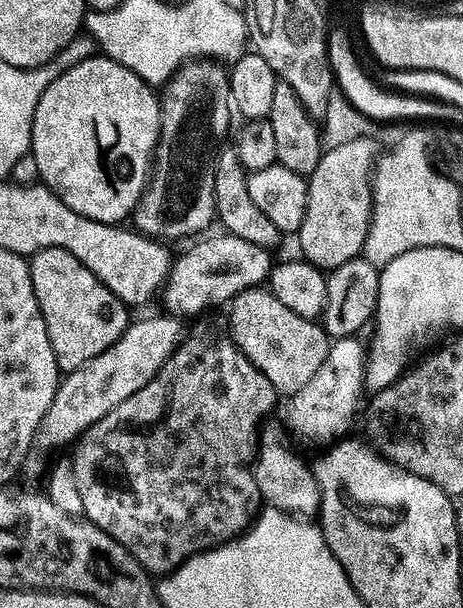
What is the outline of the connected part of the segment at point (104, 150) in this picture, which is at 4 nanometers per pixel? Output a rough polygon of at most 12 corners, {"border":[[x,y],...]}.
{"border":[[110,57],[56,76],[29,153],[72,212],[148,185],[159,95]]}

